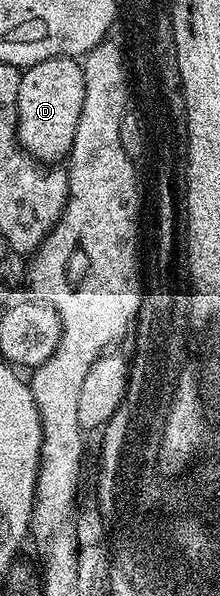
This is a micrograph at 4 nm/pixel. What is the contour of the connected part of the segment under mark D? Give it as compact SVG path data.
M55 57L27 66L20 75L16 108L16 137L23 149L36 161L63 162L72 151L78 115L82 115L82 99L86 99L86 83L77 58Z

